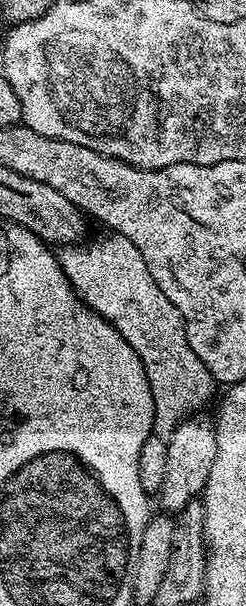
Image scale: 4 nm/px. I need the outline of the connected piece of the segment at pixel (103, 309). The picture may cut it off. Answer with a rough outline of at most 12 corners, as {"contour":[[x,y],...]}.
{"contour":[[136,244],[65,247],[79,298],[132,344],[169,439],[216,383]]}

